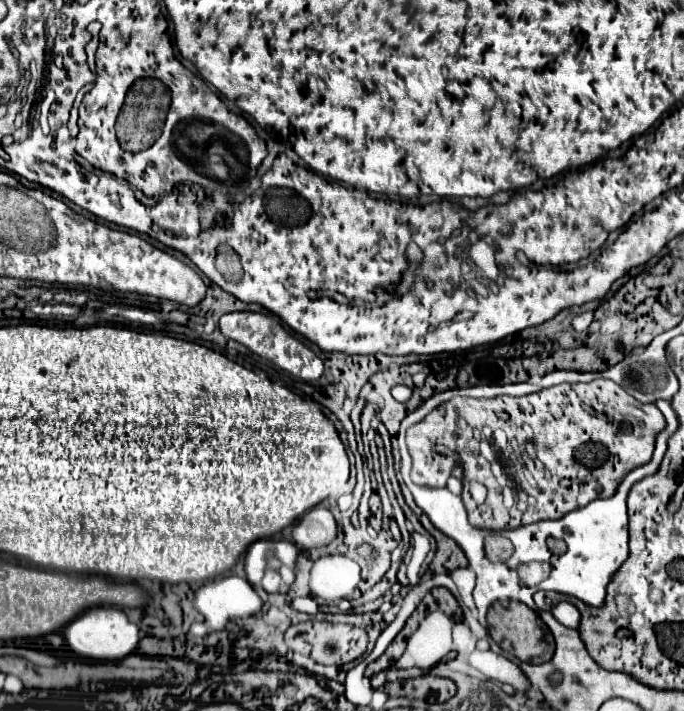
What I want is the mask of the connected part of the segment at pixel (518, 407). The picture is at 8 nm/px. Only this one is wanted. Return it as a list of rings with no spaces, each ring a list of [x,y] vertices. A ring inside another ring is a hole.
[[[595,379],[595,381],[591,381],[591,383],[579,383],[579,385],[569,385],[569,383],[563,383],[563,385],[557,385],[557,387],[551,387],[551,389],[543,389],[543,391],[539,391],[539,393],[535,393],[535,395],[527,395],[527,397],[507,397],[507,395],[503,395],[503,397],[495,397],[495,399],[471,399],[471,397],[459,397],[459,399],[451,399],[451,401],[447,401],[447,403],[443,403],[441,407],[437,407],[435,411],[431,411],[423,421],[419,421],[419,423],[415,423],[415,425],[411,425],[409,429],[407,429],[407,447],[409,447],[409,453],[411,453],[411,457],[413,457],[413,473],[411,473],[411,477],[413,479],[431,479],[431,475],[429,475],[429,469],[437,469],[437,465],[451,465],[451,463],[455,463],[455,459],[461,459],[463,461],[463,465],[465,465],[465,491],[463,491],[463,503],[465,503],[465,507],[467,507],[467,515],[469,515],[469,523],[473,525],[473,527],[479,527],[479,529],[489,529],[489,531],[503,531],[503,529],[515,529],[515,527],[519,527],[519,525],[525,525],[525,523],[535,523],[535,521],[539,521],[539,519],[561,519],[565,513],[569,513],[569,511],[575,511],[575,509],[579,509],[579,507],[583,507],[583,505],[587,505],[587,503],[591,503],[593,499],[605,499],[605,497],[611,497],[615,491],[617,491],[617,487],[619,487],[619,481],[623,479],[623,475],[627,475],[627,471],[631,471],[631,469],[635,469],[635,467],[639,467],[639,465],[643,465],[643,463],[647,463],[649,459],[651,459],[651,455],[653,455],[653,449],[655,449],[655,435],[659,433],[659,431],[663,431],[665,429],[665,417],[661,415],[661,411],[653,405],[653,403],[649,403],[649,405],[645,405],[645,403],[639,403],[637,399],[631,399],[631,395],[627,395],[627,391],[623,391],[623,387],[619,387],[617,383],[611,383],[611,381],[607,381],[607,379]],[[591,391],[599,391],[599,399],[595,399],[595,395],[591,395]],[[461,407],[465,409],[467,407],[467,411],[463,413],[461,411]],[[457,409],[461,411],[459,415],[467,415],[469,413],[469,417],[467,417],[467,429],[459,429],[457,425],[455,425],[455,415],[457,415]],[[469,481],[479,481],[479,483],[483,483],[485,487],[489,487],[489,493],[487,493],[487,499],[485,499],[485,503],[483,505],[475,505],[473,501],[471,501],[471,493],[469,493]],[[505,495],[517,495],[517,501],[521,499],[521,495],[525,497],[525,503],[527,503],[527,507],[525,507],[525,511],[521,511],[517,505],[507,505],[505,503]]]

